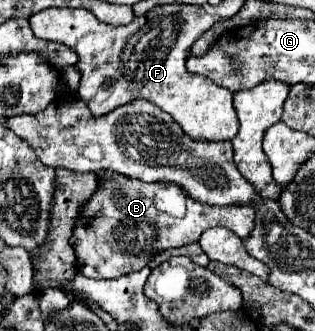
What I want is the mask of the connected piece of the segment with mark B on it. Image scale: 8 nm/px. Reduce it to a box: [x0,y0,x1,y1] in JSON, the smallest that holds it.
[73,177,255,279]

